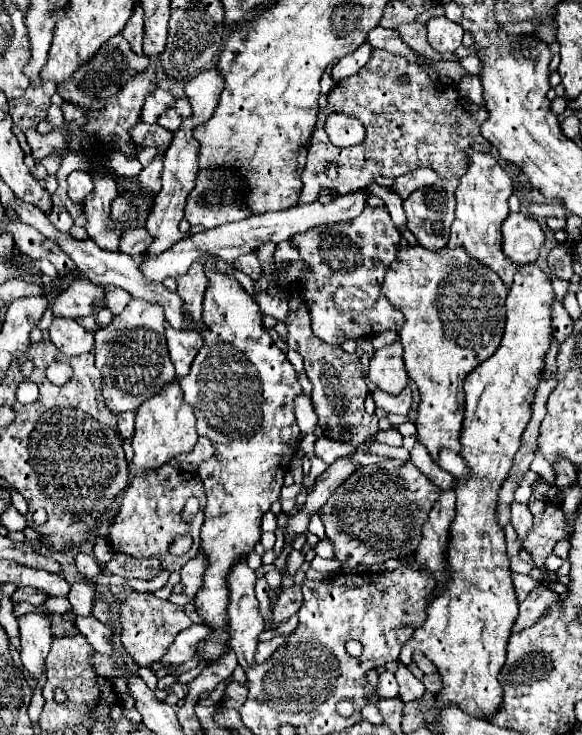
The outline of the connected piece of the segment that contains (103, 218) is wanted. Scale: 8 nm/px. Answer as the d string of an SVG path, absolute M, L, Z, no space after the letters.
M95 171L91 175L95 189L83 201L83 213L87 217L85 231L87 235L107 251L119 251L119 237L121 231L109 231L109 207L111 201L117 197L117 181L111 173Z

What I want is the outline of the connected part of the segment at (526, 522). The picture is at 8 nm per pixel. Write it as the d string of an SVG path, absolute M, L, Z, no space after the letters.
M513 503L513 507L511 507L511 525L519 533L519 541L525 539L527 531L531 529L531 521L533 521L533 515L531 515L529 507L525 503Z

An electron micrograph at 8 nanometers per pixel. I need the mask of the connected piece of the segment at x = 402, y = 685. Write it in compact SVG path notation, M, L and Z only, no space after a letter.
M399 663L399 669L397 669L395 677L397 677L397 683L399 683L399 697L403 699L403 703L419 699L425 693L423 683L419 679L415 679L403 663Z

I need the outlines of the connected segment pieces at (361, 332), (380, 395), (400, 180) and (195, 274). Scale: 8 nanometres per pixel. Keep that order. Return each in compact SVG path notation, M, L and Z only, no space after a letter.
M369 205L363 209L363 215L351 221L323 223L323 227L313 227L311 231L291 237L291 245L299 251L301 259L307 265L307 273L299 283L299 291L303 291L303 299L311 315L311 329L319 339L323 339L329 345L341 345L343 341L349 339L373 337L385 331L395 331L395 333L401 331L405 323L403 313L397 311L387 301L387 297L381 295L381 283L387 273L387 267L391 265L391 261L395 261L395 255L399 251L399 241L401 235L393 225L387 207L369 207Z
M405 387L399 395L387 395L383 391L375 391L373 393L373 399L377 403L377 407L385 409L387 413L397 413L397 415L407 415L409 409L411 409L411 403L413 403L413 395L411 395L411 389Z
M417 169L417 171L411 171L407 175L401 175L395 179L395 183L391 185L391 189L401 197L401 199L407 199L407 195L411 195L411 191L419 189L419 187L425 187L425 185L431 185L439 179L439 175L431 169Z
M195 261L187 275L177 277L177 293L183 299L183 305L187 307L187 315L191 319L201 319L203 311L203 293L207 289L207 275L203 273L203 263Z

